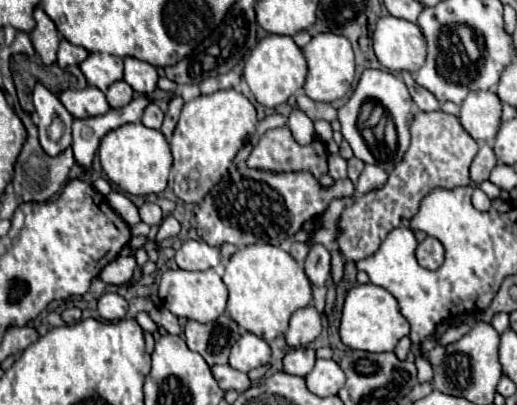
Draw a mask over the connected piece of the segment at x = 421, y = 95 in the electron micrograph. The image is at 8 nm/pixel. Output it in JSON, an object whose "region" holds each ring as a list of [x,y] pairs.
{"region":[[[408,71],[402,73],[402,81],[406,83],[406,87],[408,87],[408,91],[410,91],[410,95],[412,95],[412,99],[414,99],[414,103],[416,103],[416,107],[418,107],[420,111],[430,113],[430,111],[438,111],[438,109],[440,109],[438,99],[436,99],[430,91],[426,91],[424,87],[420,87],[420,85],[412,79],[412,75],[410,75]]]}

